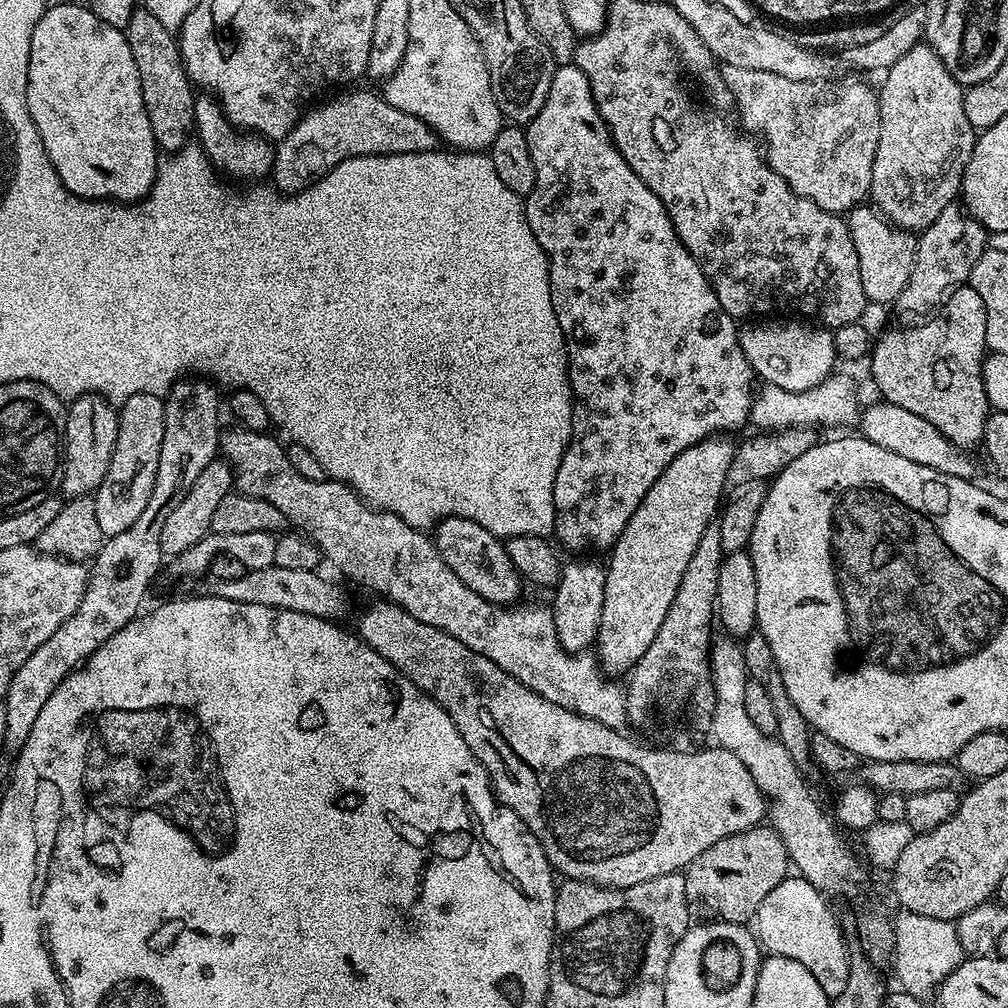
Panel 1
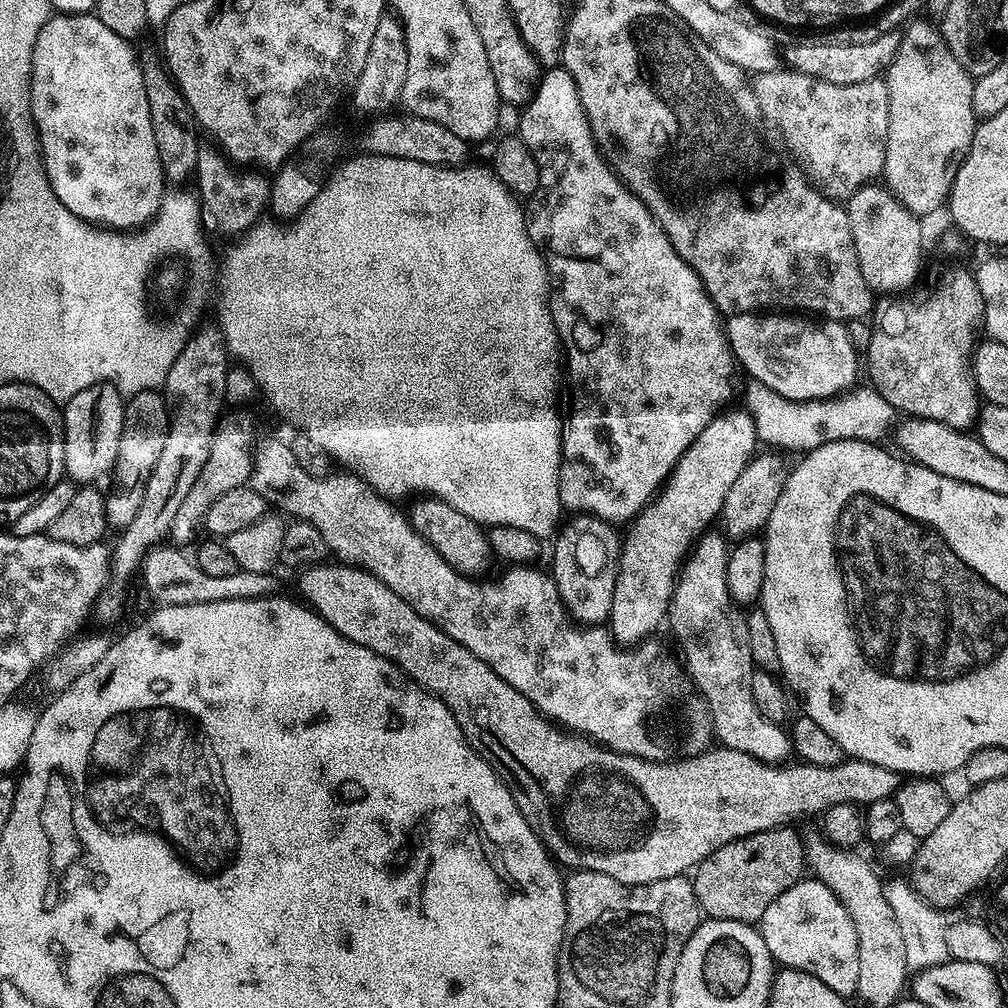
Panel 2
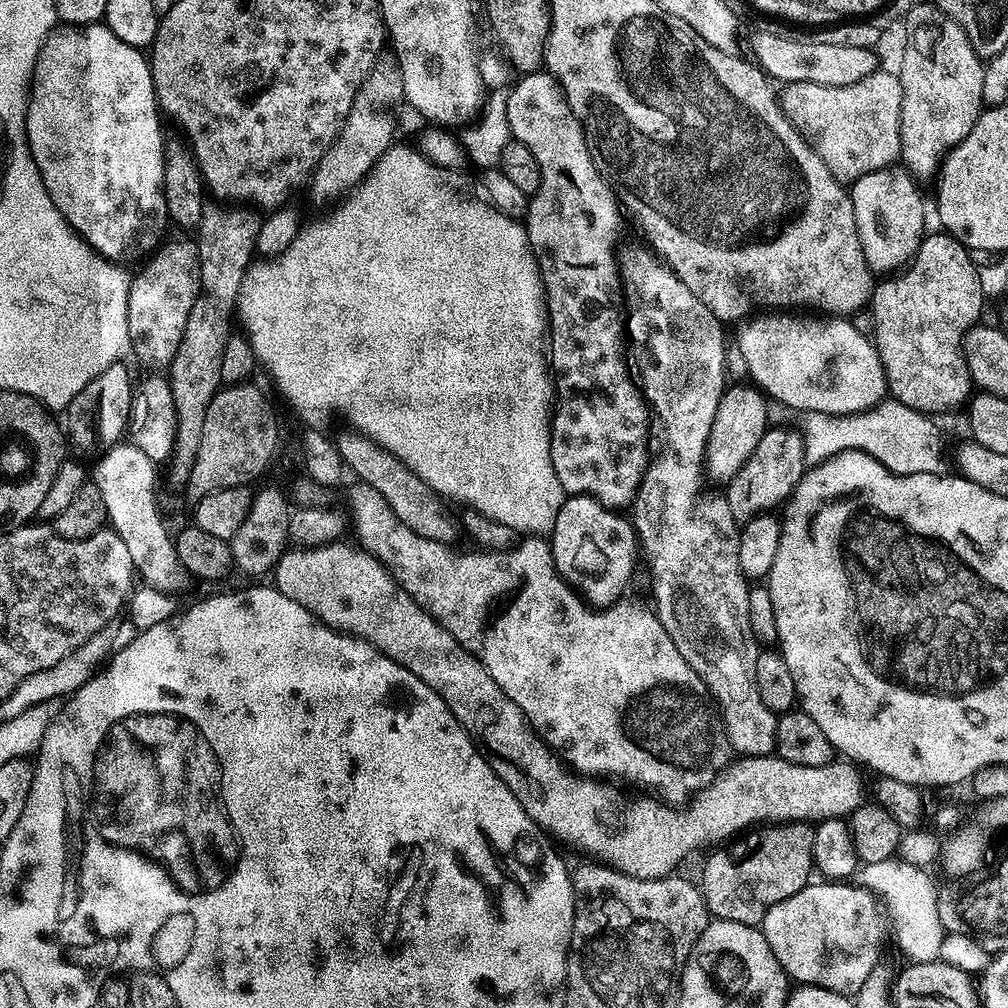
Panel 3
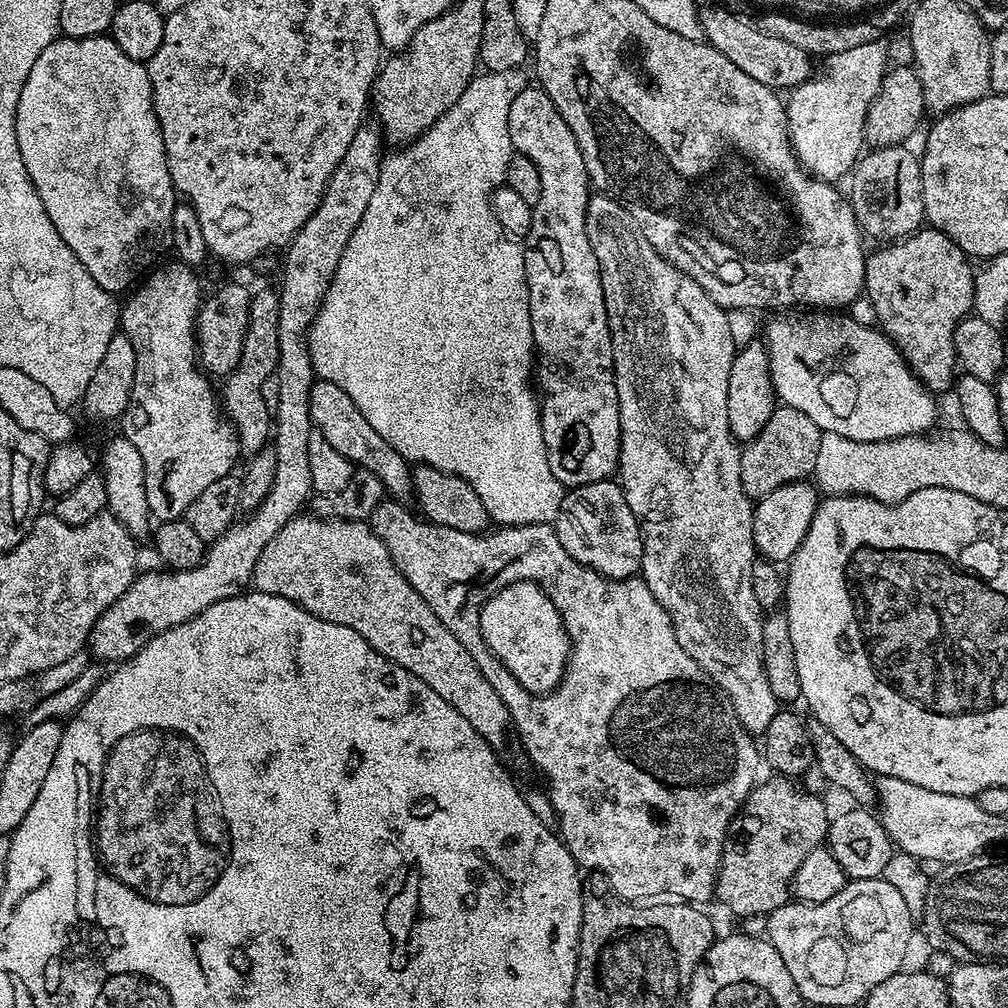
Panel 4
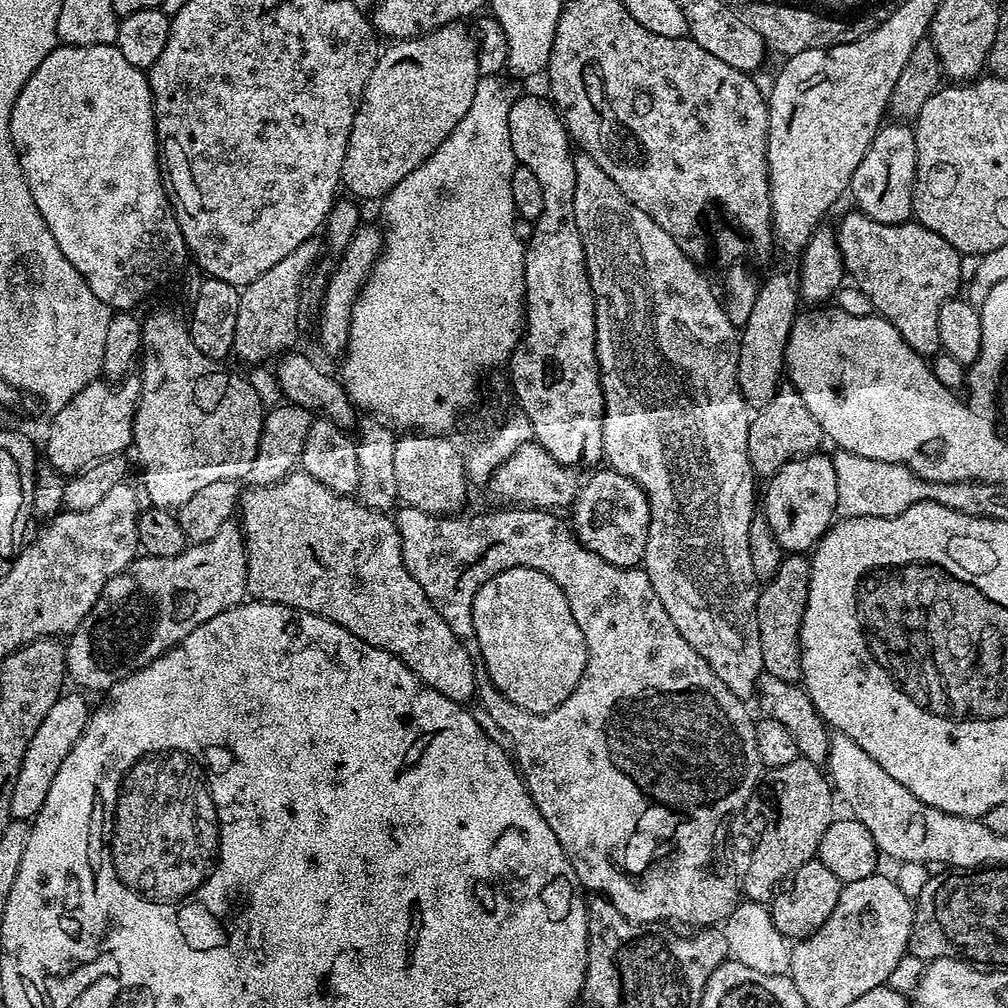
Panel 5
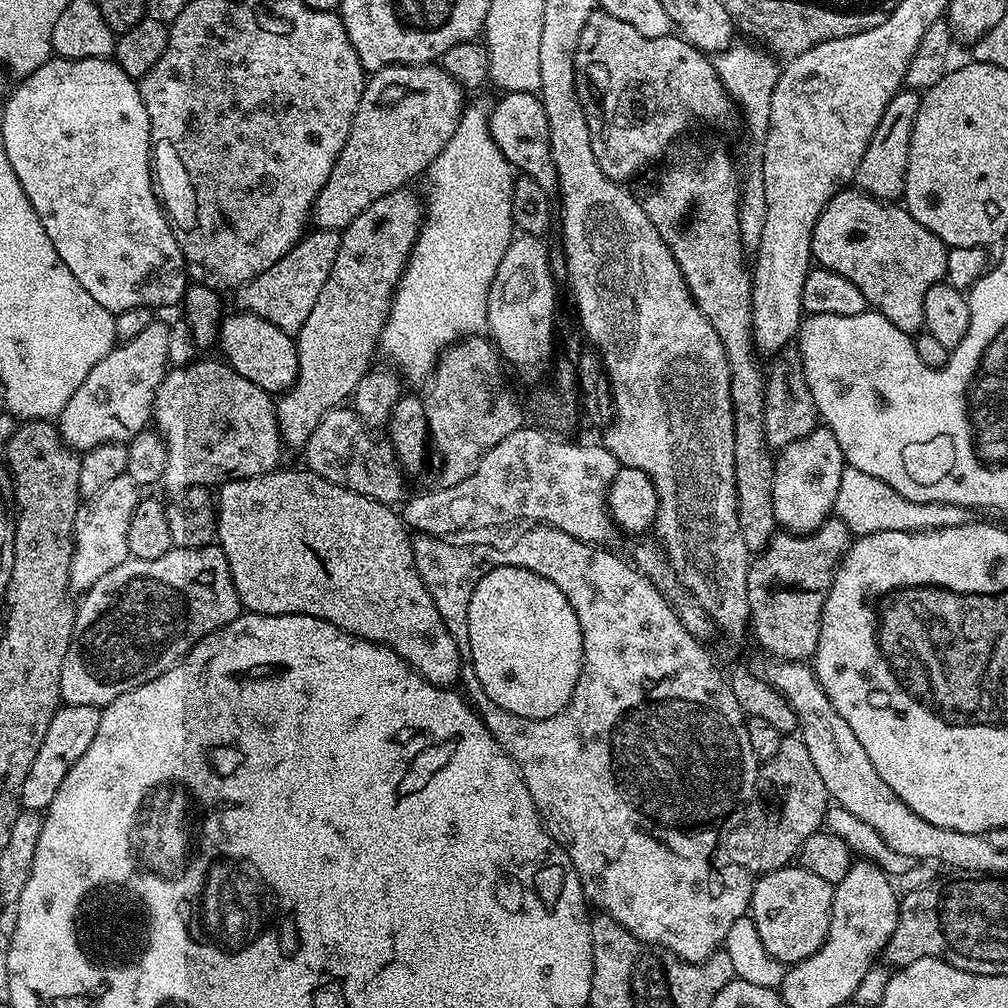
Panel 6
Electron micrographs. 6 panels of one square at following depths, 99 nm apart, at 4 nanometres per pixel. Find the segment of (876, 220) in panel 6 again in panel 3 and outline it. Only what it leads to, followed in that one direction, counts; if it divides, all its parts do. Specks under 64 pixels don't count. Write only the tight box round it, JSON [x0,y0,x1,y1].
[870,230,986,414]

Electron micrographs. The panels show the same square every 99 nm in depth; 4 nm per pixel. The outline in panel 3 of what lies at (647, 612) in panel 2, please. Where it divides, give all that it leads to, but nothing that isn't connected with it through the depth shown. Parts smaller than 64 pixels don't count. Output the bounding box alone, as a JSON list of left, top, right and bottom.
[706,382,770,482]

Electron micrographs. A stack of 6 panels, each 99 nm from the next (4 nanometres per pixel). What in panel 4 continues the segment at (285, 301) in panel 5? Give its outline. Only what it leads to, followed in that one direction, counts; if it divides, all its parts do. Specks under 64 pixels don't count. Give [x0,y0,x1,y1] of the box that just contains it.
[222,291,280,453]

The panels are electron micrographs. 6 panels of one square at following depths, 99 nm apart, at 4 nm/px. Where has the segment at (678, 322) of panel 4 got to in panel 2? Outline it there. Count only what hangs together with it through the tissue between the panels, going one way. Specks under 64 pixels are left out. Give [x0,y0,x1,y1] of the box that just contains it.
[666,531,790,758]

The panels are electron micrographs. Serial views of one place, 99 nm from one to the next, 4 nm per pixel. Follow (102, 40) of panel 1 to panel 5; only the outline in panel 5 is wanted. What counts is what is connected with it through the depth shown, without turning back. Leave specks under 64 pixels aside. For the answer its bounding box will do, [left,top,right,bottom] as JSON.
[10,44,189,310]

